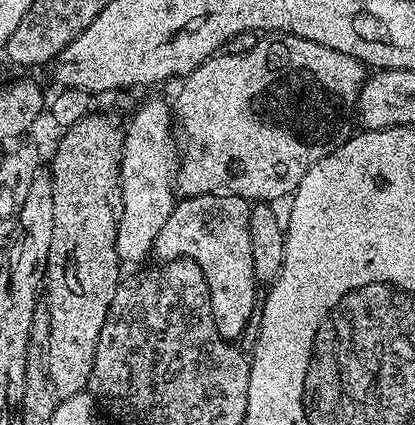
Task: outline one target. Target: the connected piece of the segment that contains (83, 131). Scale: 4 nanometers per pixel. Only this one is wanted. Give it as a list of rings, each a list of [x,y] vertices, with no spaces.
[[[86,115],[77,125],[66,128],[55,147],[49,170],[53,181],[53,237],[49,244],[45,306],[49,313],[49,339],[45,348],[47,376],[59,399],[68,399],[87,391],[87,382],[93,373],[93,357],[97,357],[97,337],[101,325],[109,317],[113,293],[117,293],[121,276],[121,260],[117,253],[117,196],[119,193],[119,166],[123,156],[124,128],[107,115]]]

